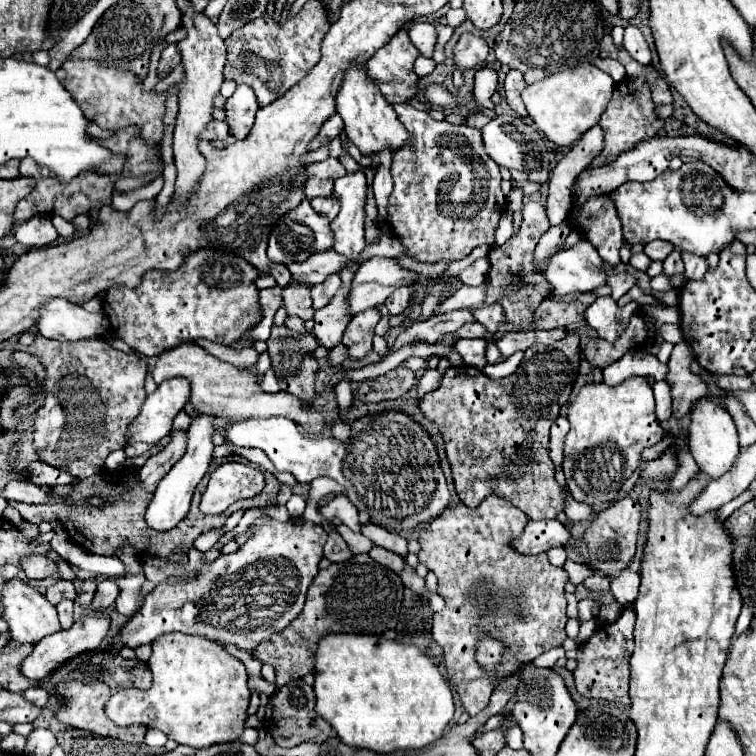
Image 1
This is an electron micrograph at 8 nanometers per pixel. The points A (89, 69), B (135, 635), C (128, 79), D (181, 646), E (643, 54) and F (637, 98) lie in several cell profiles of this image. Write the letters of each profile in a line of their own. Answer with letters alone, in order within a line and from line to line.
A C
B
D
E
F

